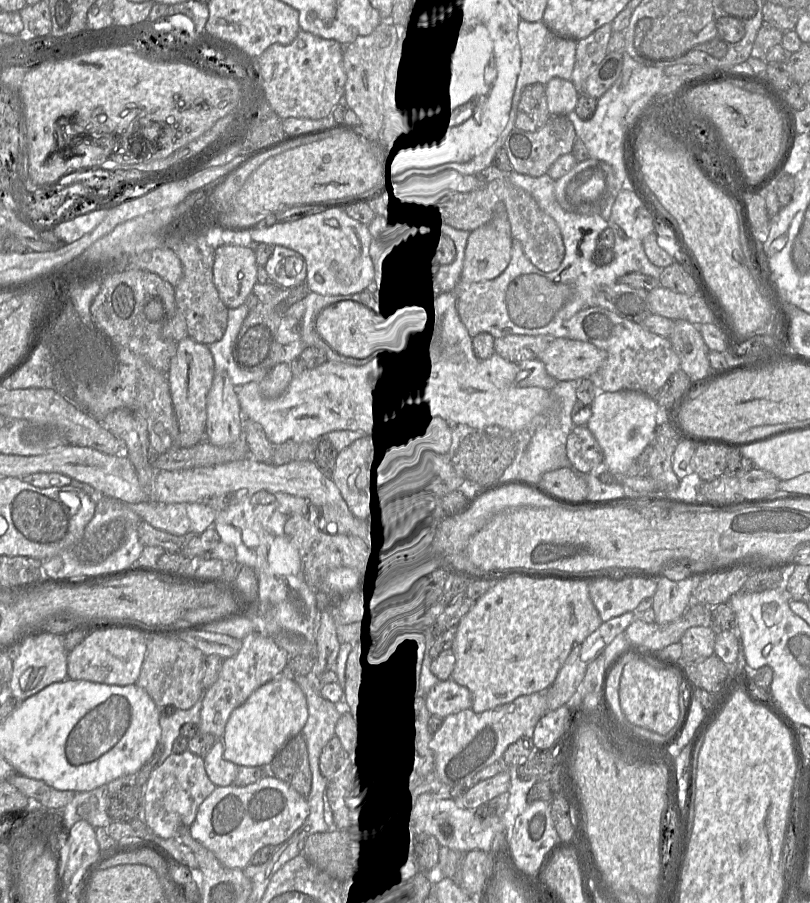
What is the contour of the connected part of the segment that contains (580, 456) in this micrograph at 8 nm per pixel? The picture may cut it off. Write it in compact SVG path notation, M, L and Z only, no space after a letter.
M575 426L570 431L566 455L571 467L578 473L592 473L599 477L607 471L603 464L602 449L586 426Z

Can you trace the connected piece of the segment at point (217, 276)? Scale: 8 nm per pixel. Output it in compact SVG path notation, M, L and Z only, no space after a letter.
M233 244L215 248L213 282L228 309L245 303L257 283L257 269L254 248Z

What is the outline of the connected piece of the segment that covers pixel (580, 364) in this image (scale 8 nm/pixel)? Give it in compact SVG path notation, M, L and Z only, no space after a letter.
M556 338L540 353L540 360L547 373L557 380L580 381L589 379L603 365L607 355L593 344Z

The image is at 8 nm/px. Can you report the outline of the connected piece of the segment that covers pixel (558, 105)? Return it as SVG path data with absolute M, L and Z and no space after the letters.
M553 78L545 88L551 115L568 116L575 110L580 95L571 80Z

